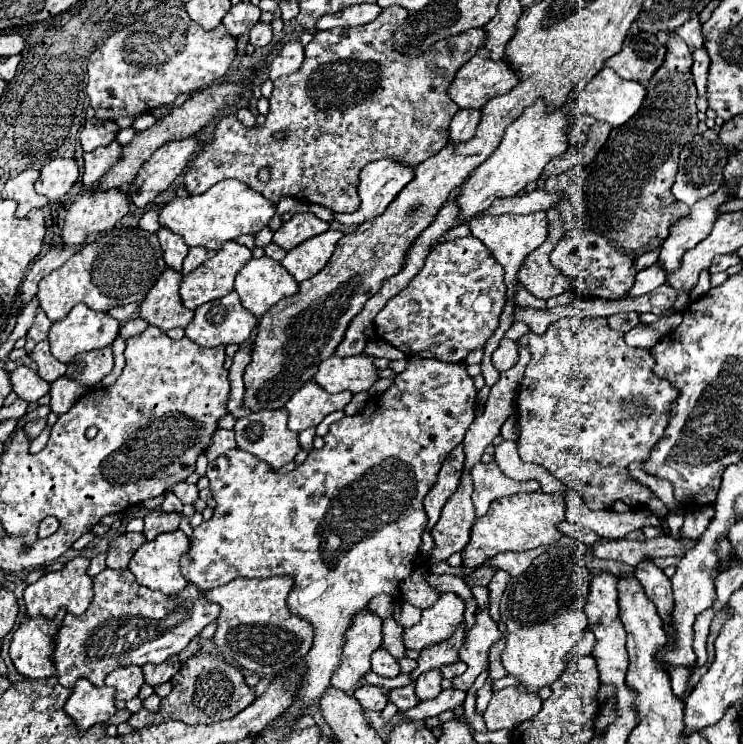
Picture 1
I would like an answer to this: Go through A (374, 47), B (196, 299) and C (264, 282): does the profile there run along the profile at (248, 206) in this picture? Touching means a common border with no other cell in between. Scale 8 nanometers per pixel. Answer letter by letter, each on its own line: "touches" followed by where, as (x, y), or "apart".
A: touches (243, 183)
B: touches (225, 244)
C: apart

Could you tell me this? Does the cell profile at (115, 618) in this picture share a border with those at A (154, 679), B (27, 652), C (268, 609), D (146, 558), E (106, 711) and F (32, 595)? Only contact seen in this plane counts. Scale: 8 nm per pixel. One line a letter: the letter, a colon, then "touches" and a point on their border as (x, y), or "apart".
A: touches (161, 662)
B: touches (52, 646)
C: touches (212, 601)
D: touches (154, 589)
E: touches (89, 681)
F: touches (87, 606)

